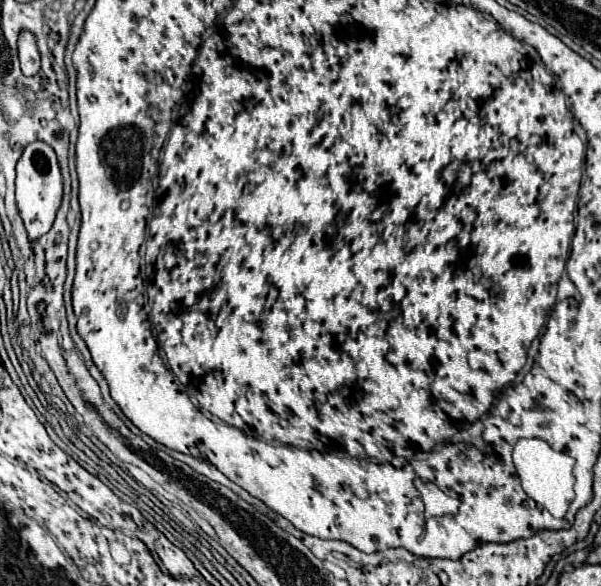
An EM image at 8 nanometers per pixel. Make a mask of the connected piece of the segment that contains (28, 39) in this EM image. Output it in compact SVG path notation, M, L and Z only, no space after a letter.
M23 30L19 32L19 62L25 76L33 76L39 72L39 50L37 50L37 38L33 32Z

